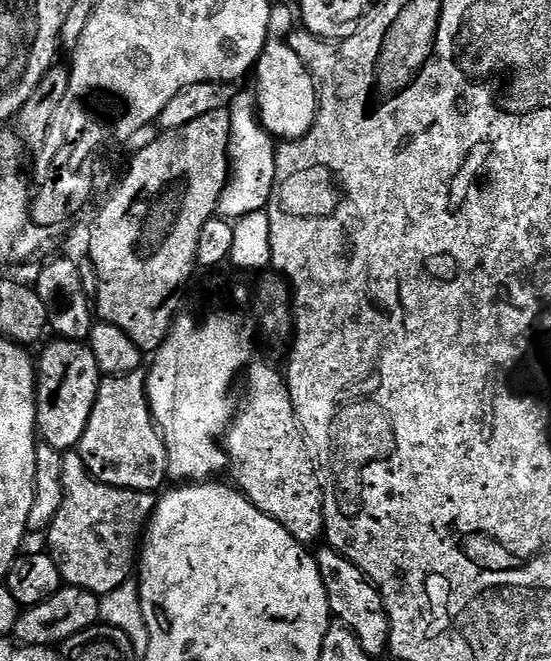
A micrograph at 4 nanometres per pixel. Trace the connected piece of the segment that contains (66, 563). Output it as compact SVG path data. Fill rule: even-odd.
M65 451L63 457L64 501L62 510L58 510L54 522L46 533L48 539L46 548L54 566L58 566L61 581L67 587L81 588L93 592L98 597L104 597L111 591L117 590L127 580L133 579L138 568L138 553L141 551L142 541L156 511L158 500L151 492L131 492L128 488L111 488L108 484L103 484L88 473L79 451Z

